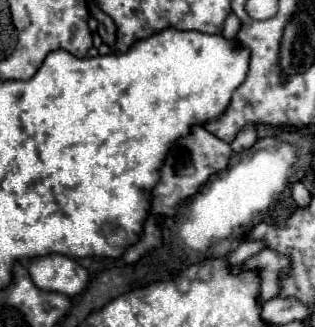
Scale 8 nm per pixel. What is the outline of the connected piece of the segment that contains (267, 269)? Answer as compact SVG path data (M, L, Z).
M263 249L257 255L247 259L243 270L258 270L261 278L260 295L258 300L265 303L279 294L279 278L283 272L289 272L291 264L287 256L271 249Z

